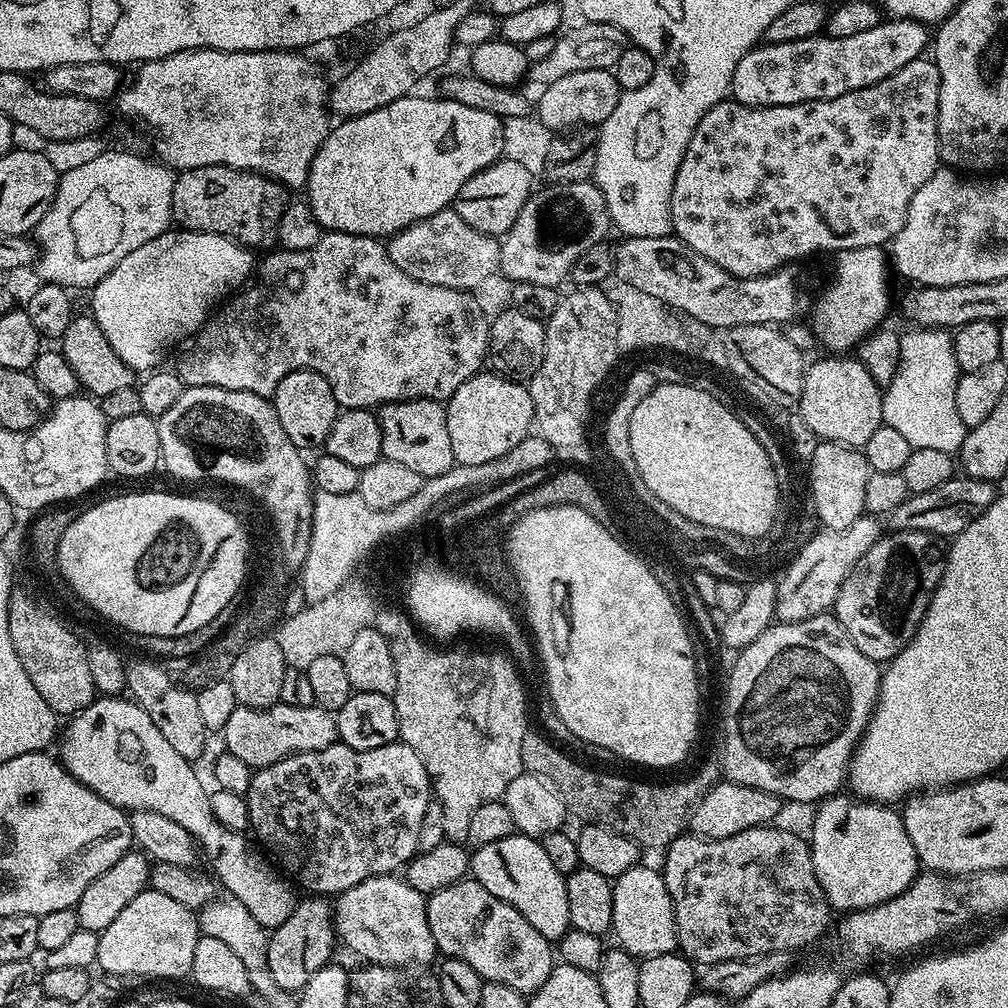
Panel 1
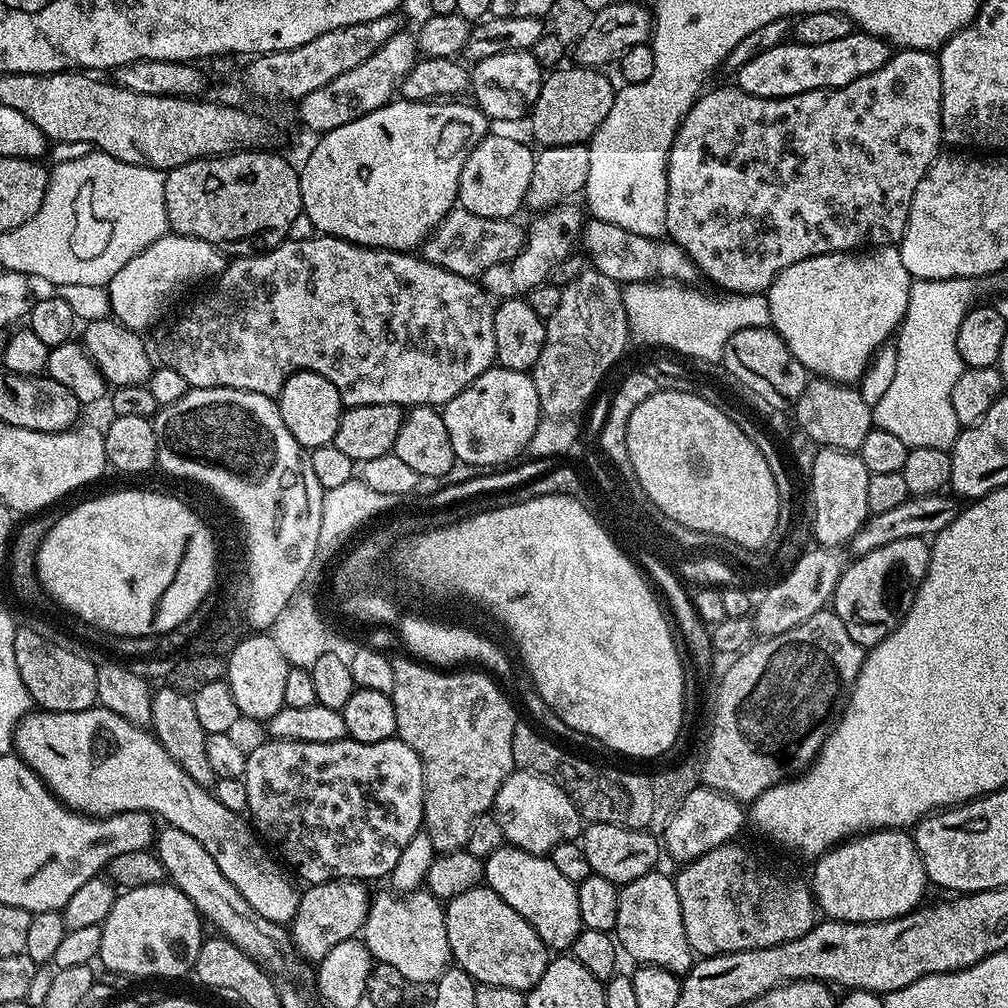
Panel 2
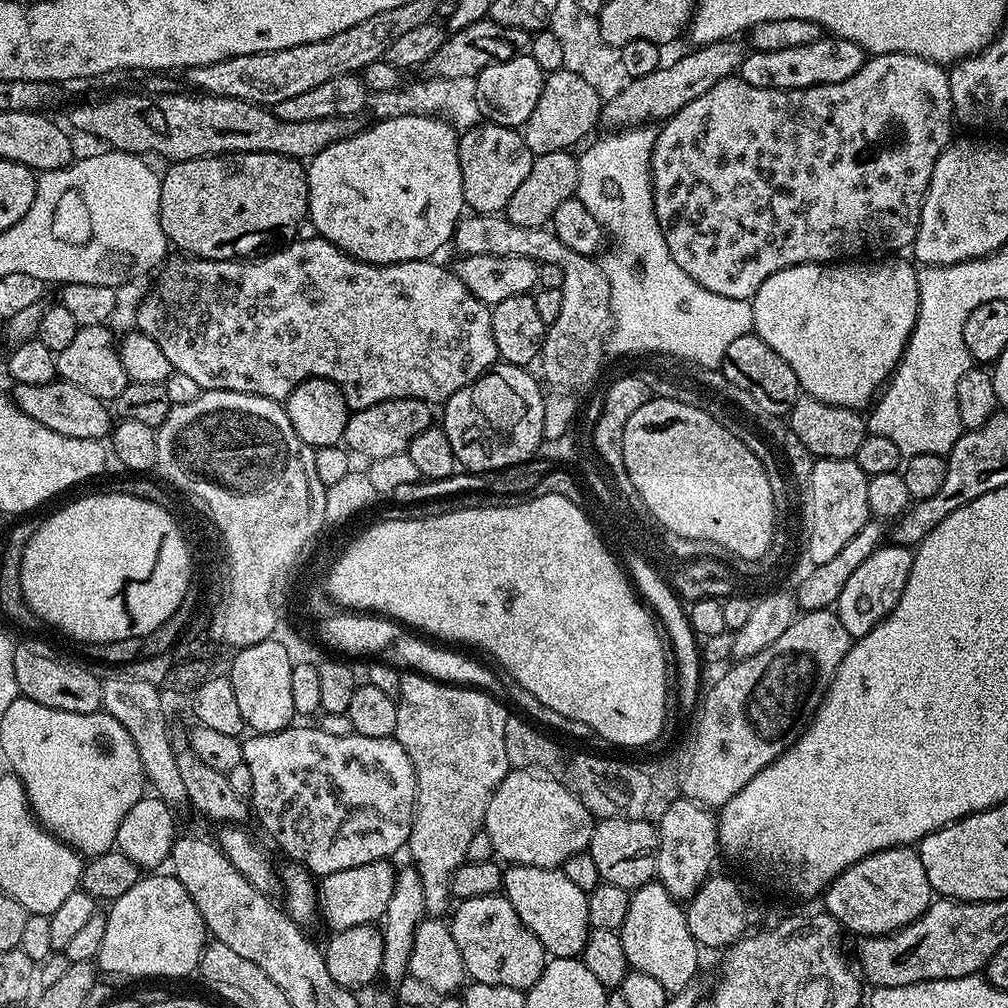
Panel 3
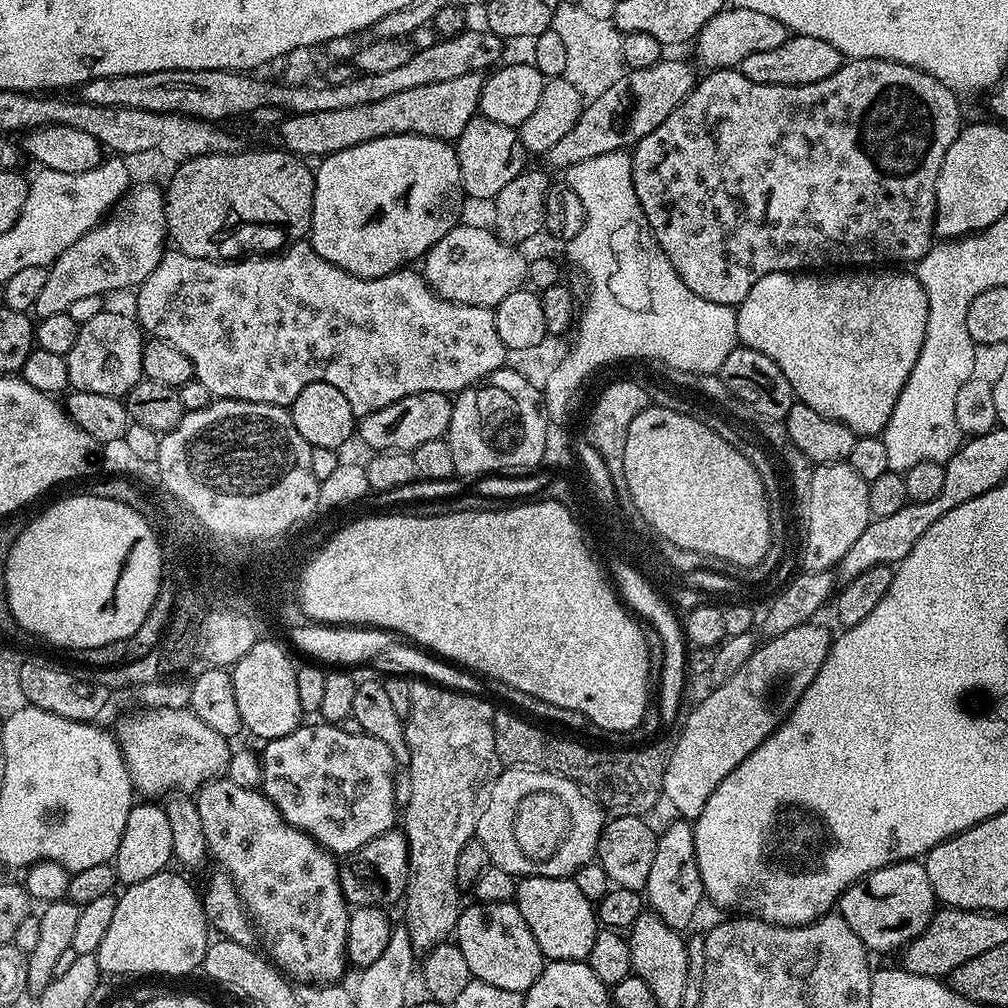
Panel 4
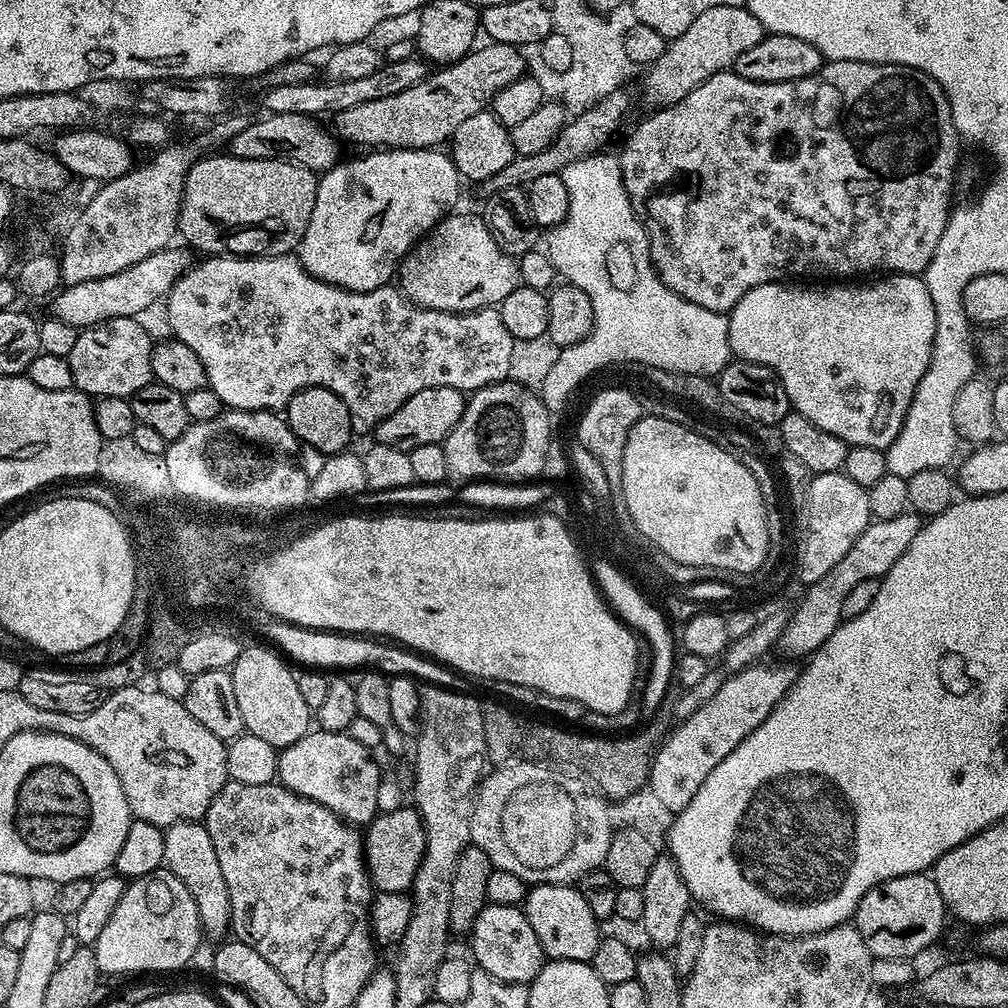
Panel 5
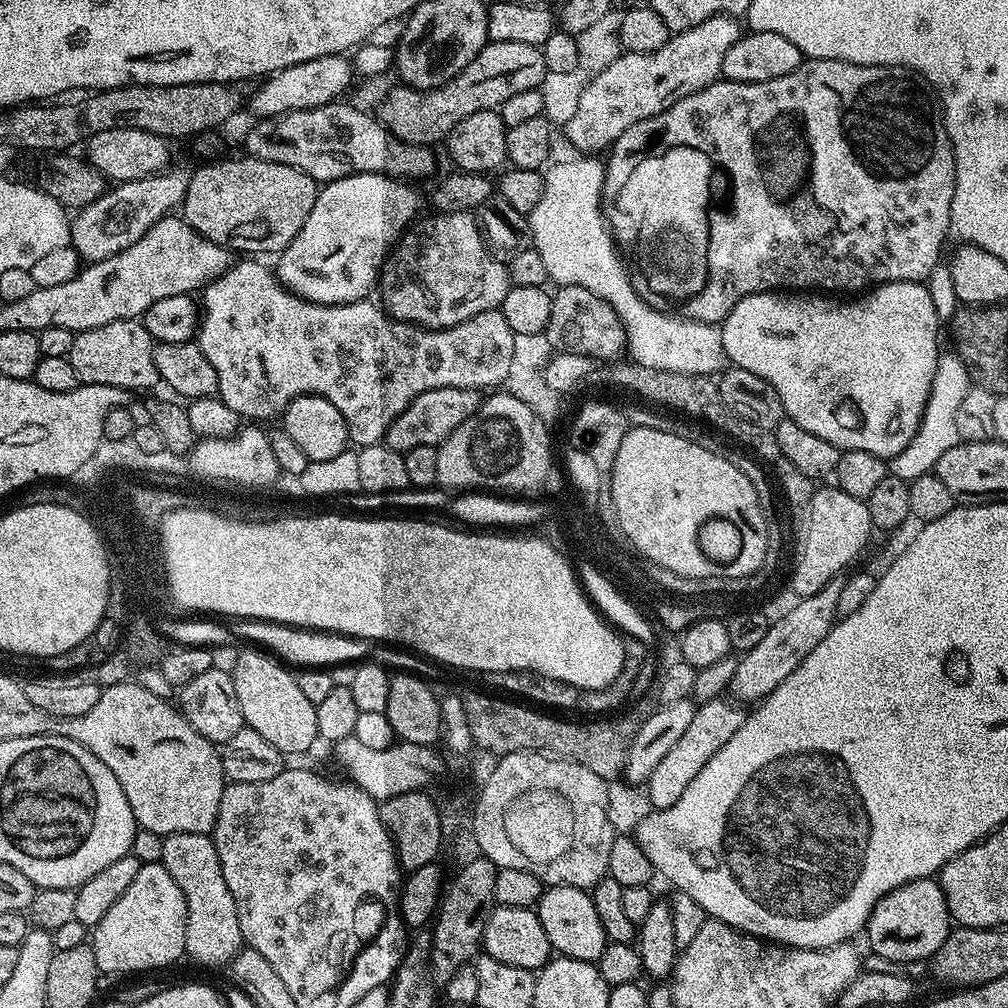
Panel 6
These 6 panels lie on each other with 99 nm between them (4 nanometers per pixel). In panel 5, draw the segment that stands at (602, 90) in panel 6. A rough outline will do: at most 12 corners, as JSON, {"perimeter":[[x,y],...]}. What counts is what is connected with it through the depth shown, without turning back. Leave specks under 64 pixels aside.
{"perimeter":[[747,7],[702,10],[647,65],[644,100],[676,104],[765,38]]}

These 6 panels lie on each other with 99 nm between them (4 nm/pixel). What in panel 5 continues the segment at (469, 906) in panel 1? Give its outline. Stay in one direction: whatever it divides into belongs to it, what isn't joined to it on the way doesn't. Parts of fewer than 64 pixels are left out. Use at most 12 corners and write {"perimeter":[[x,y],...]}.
{"perimeter":[[485,904],[472,923],[475,967],[529,985],[542,942],[520,908]]}

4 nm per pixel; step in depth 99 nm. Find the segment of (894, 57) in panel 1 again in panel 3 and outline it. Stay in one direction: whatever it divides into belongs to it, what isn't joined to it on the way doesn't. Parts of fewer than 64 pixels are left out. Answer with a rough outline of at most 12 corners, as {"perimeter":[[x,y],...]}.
{"perimeter":[[821,38],[749,51],[750,86],[809,88],[858,74],[864,49]]}

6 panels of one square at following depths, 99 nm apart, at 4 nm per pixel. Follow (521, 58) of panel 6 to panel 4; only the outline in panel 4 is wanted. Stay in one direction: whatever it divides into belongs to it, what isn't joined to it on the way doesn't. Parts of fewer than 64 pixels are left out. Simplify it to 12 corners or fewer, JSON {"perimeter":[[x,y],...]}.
{"perimeter":[[462,74],[347,110],[289,115],[280,140],[323,158],[414,134],[454,142],[480,111]]}

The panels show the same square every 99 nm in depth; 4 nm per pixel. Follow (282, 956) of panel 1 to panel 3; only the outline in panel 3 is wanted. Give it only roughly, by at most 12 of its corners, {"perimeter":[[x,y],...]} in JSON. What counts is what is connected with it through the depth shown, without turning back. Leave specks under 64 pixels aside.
{"perimeter":[[391,859],[319,877],[332,932],[383,921]]}

